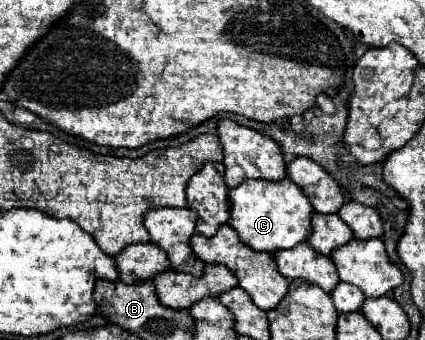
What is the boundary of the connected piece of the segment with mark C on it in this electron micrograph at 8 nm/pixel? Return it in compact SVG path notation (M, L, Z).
M289 178L283 180L247 180L229 190L229 220L227 224L237 230L241 242L259 252L275 252L281 248L293 248L305 242L311 228L313 206L301 192L301 188Z

